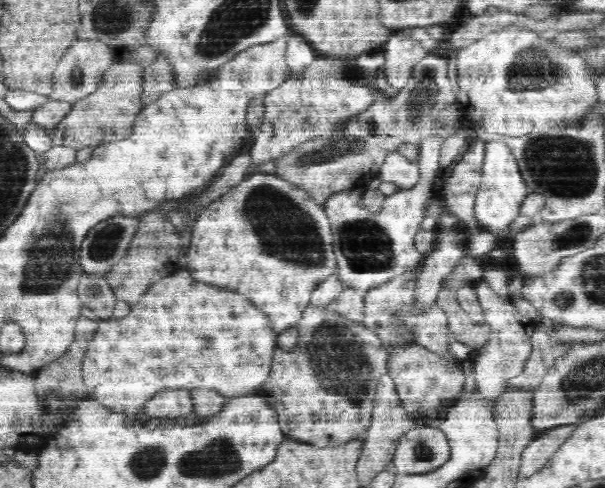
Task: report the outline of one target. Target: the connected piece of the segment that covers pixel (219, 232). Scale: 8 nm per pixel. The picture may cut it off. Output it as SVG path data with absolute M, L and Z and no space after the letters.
M271 169L264 173L252 175L247 181L241 181L230 192L204 207L194 225L192 243L190 250L187 252L186 263L186 270L190 270L190 276L192 276L189 279L204 282L207 285L212 284L216 288L242 295L242 298L250 304L254 304L258 311L266 317L266 320L270 321L270 329L276 334L282 334L282 332L294 328L298 324L304 309L311 304L312 291L322 282L322 278L326 278L334 272L338 273L333 251L331 223L323 206L316 203L306 191L278 178Z

